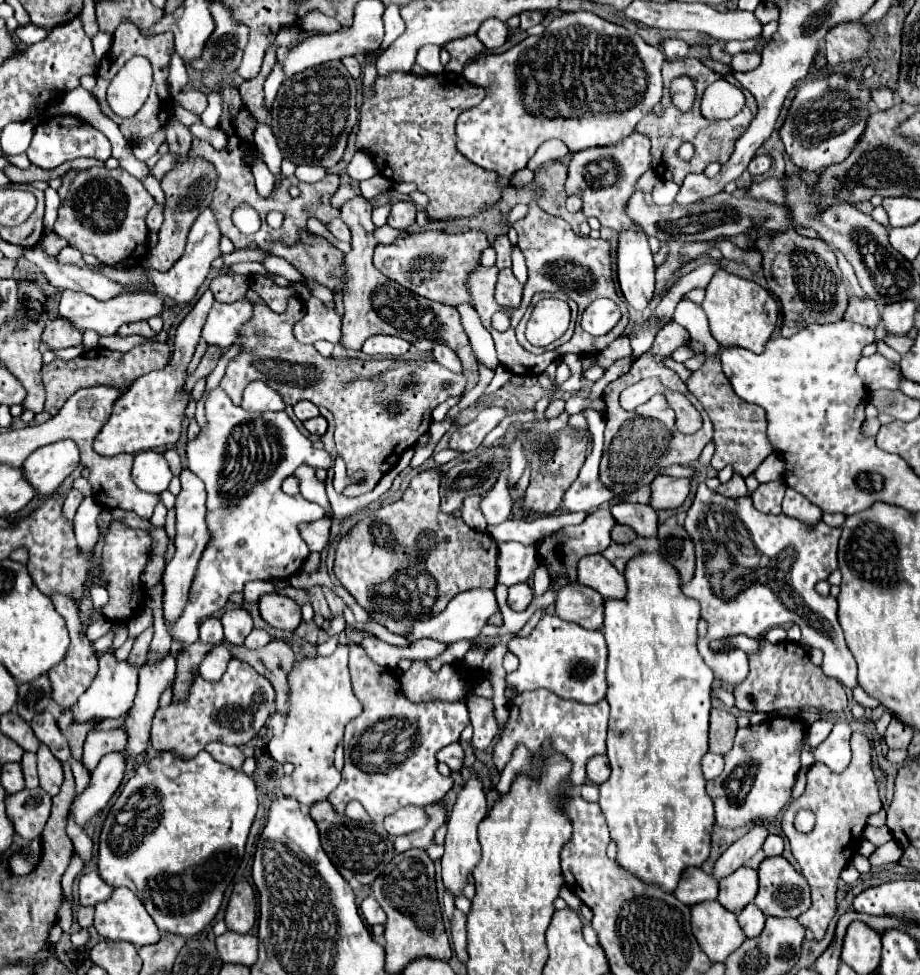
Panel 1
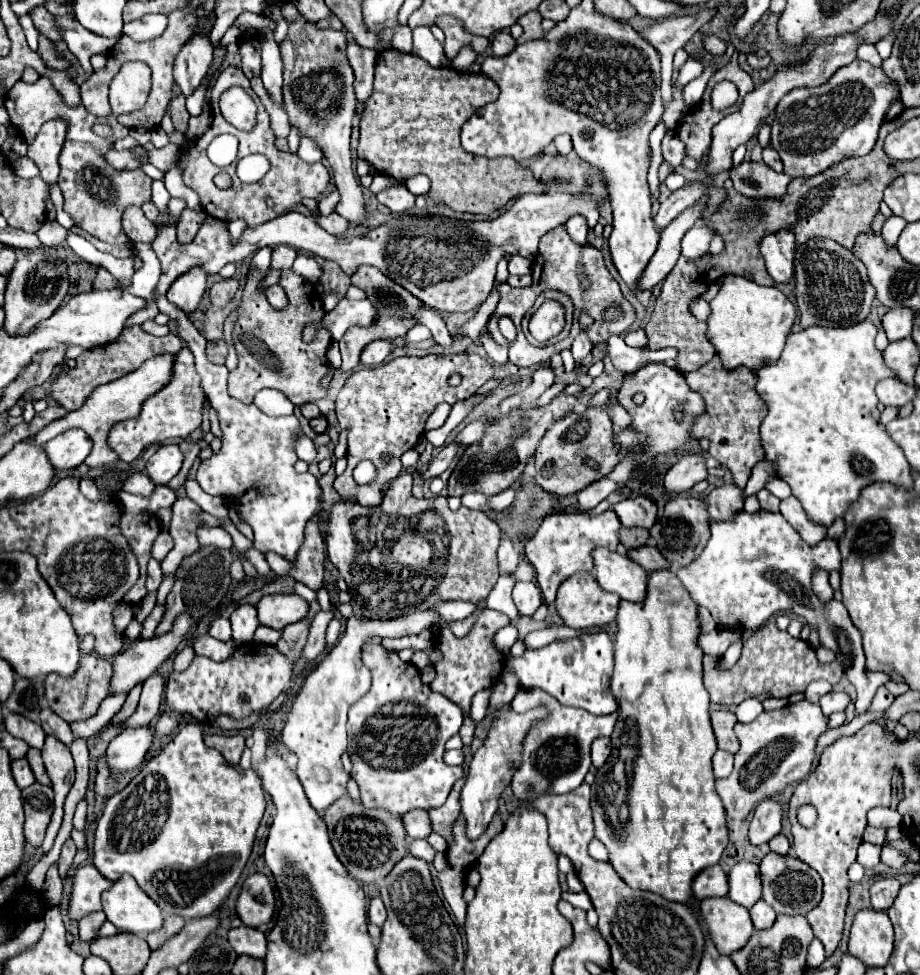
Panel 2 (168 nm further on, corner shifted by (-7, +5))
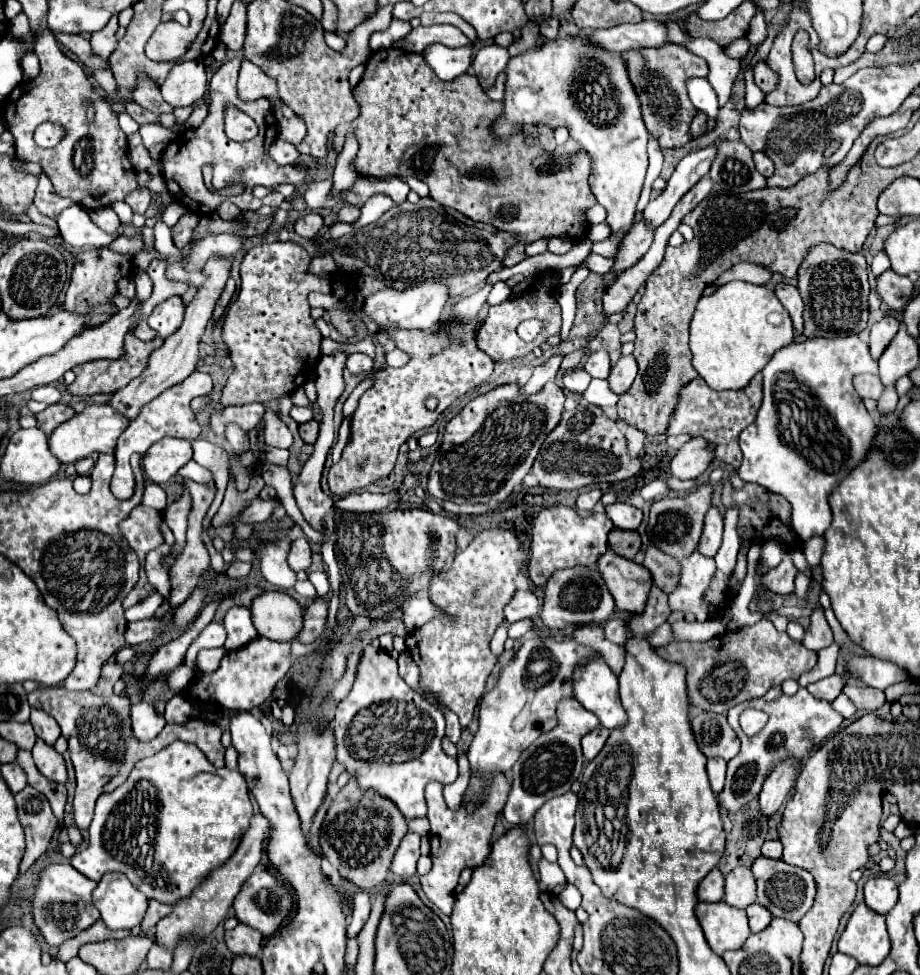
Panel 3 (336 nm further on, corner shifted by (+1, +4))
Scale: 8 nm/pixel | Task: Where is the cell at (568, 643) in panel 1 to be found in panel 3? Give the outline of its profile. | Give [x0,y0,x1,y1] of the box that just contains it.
[572,655,626,729]

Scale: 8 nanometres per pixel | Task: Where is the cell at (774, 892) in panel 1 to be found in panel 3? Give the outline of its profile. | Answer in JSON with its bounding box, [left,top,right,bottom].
[750,855,816,921]

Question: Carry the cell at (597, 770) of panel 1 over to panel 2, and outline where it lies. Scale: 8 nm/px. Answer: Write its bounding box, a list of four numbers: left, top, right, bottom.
[592,738,610,768]

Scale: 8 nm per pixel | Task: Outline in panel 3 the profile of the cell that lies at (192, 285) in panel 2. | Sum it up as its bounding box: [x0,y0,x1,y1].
[147,295,186,337]

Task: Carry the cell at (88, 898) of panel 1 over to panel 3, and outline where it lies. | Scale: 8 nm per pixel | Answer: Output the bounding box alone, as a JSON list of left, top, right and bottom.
[32,863,100,947]

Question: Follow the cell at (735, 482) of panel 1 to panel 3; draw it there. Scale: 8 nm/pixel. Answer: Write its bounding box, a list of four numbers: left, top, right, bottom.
[700,505,724,557]

